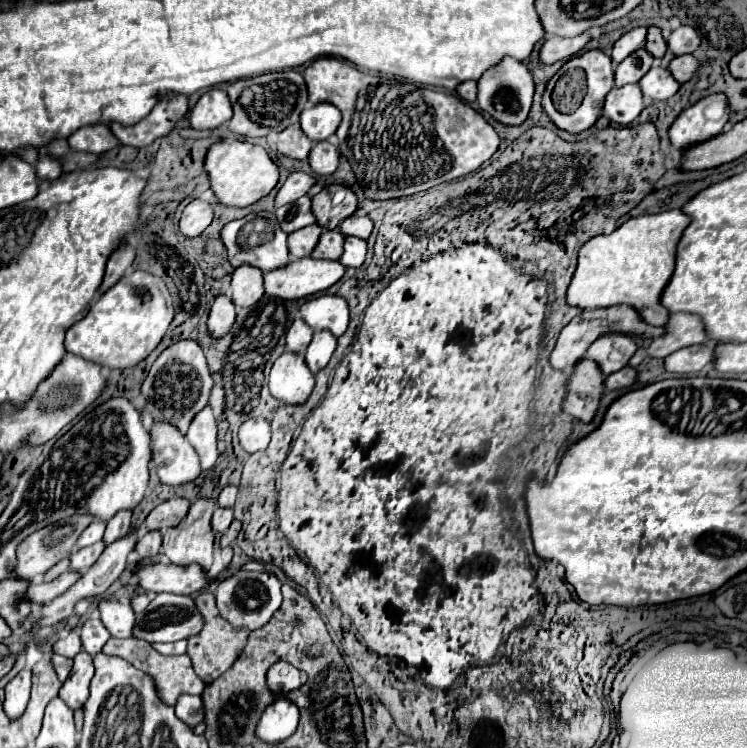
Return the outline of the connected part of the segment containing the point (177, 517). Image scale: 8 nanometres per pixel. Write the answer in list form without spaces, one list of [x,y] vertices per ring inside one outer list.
[[[171,498],[163,504],[159,504],[145,520],[147,530],[167,530],[171,526],[177,526],[189,510],[189,500],[185,498]]]

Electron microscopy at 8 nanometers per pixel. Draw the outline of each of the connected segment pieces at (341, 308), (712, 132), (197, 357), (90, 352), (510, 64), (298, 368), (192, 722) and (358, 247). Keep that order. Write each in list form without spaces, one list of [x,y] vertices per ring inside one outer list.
[[[323,294],[315,300],[311,298],[301,306],[299,312],[313,330],[329,330],[337,338],[347,330],[349,308],[341,296]]]
[[[709,94],[685,108],[669,126],[669,140],[677,150],[709,140],[723,132],[731,108],[725,94]]]
[[[177,340],[167,350],[161,352],[161,356],[153,362],[145,382],[143,382],[143,396],[147,398],[147,410],[153,414],[155,420],[169,420],[173,422],[183,434],[187,432],[187,426],[191,418],[207,404],[211,394],[213,378],[209,374],[205,354],[195,340]]]
[[[149,272],[125,274],[115,286],[101,292],[85,318],[65,332],[65,350],[109,368],[131,368],[151,354],[173,320],[173,300],[165,282]]]
[[[503,58],[493,70],[487,70],[477,80],[477,104],[483,112],[491,114],[497,122],[507,126],[519,126],[531,108],[533,100],[533,78],[531,72],[523,62],[517,62],[515,58]]]
[[[285,352],[279,356],[269,374],[269,390],[275,400],[287,406],[303,404],[315,386],[315,376],[309,372],[303,354]]]
[[[181,694],[181,698],[177,698],[177,704],[175,704],[175,714],[187,726],[195,728],[197,724],[203,722],[203,702],[201,702],[201,698],[191,696],[191,694]]]
[[[347,236],[345,238],[345,252],[339,262],[347,268],[349,266],[359,268],[365,262],[365,256],[367,256],[367,242],[361,238],[355,238],[355,236]]]

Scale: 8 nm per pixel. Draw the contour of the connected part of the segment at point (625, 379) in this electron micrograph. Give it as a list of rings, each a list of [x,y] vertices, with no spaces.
[[[625,366],[623,370],[617,370],[609,376],[605,376],[605,388],[607,390],[617,390],[617,388],[625,388],[625,386],[631,386],[635,380],[635,370]]]

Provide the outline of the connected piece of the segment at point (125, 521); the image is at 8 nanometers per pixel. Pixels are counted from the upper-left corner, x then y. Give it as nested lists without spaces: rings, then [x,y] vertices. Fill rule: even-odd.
[[[119,510],[109,522],[107,522],[107,530],[105,530],[105,536],[103,536],[103,540],[107,542],[107,544],[111,544],[111,542],[115,542],[117,538],[121,538],[121,536],[125,536],[127,532],[129,532],[129,528],[131,528],[131,510]]]

